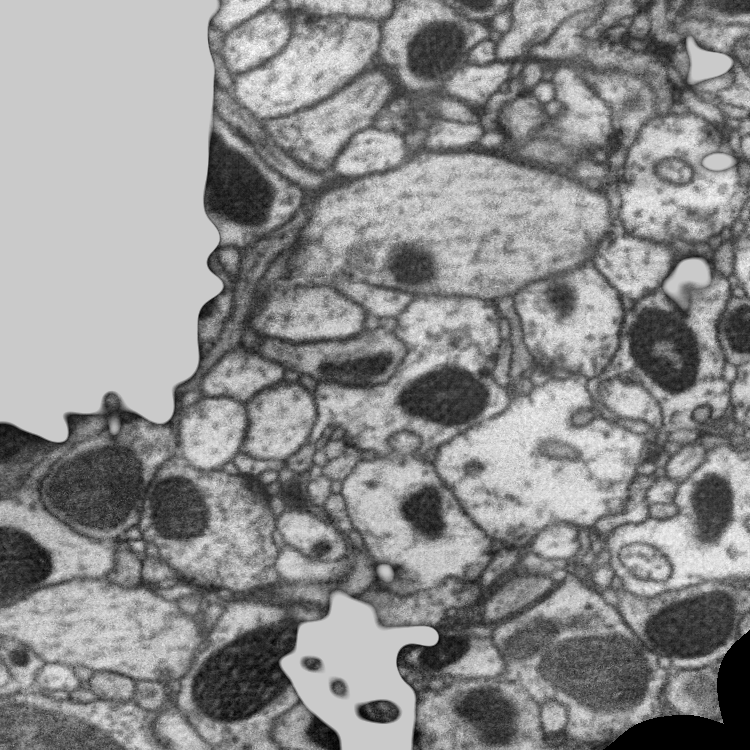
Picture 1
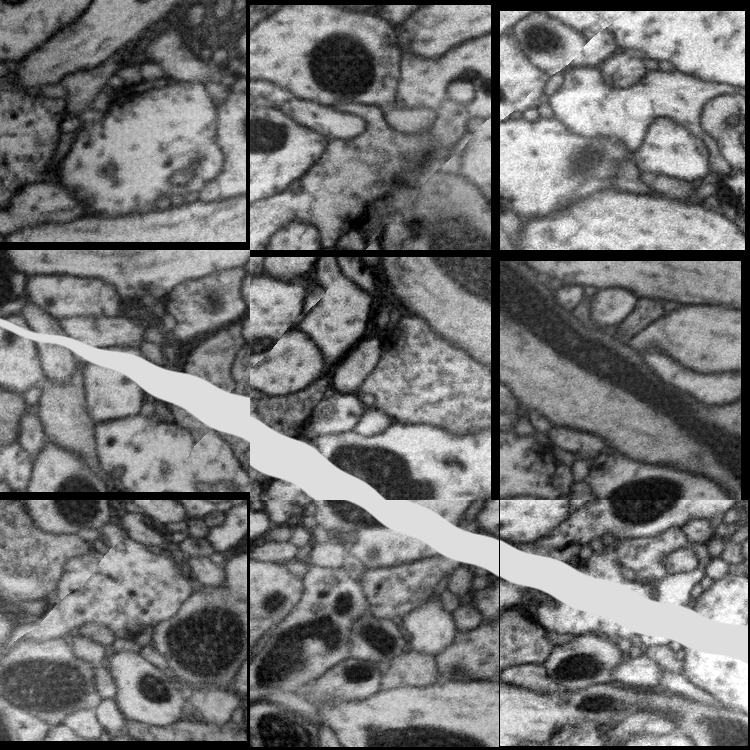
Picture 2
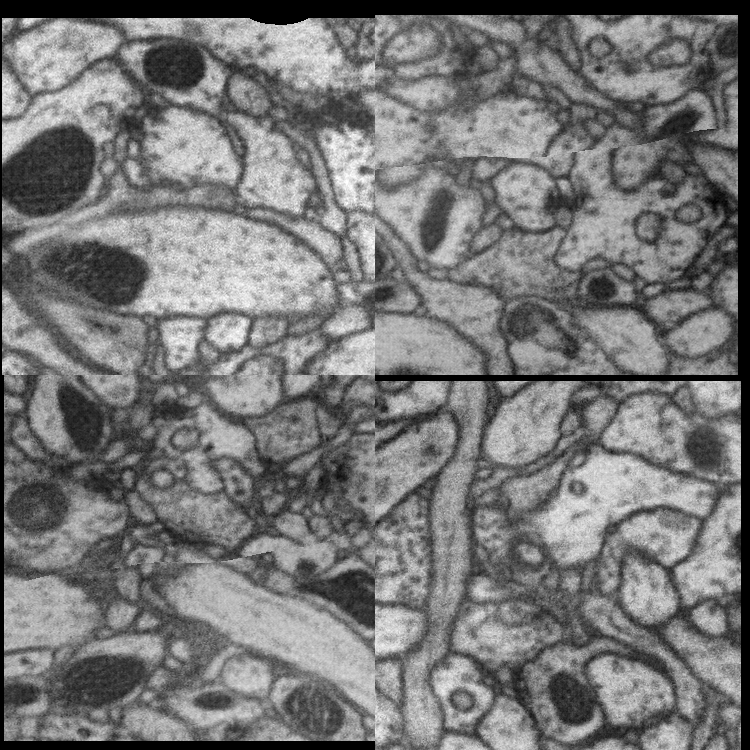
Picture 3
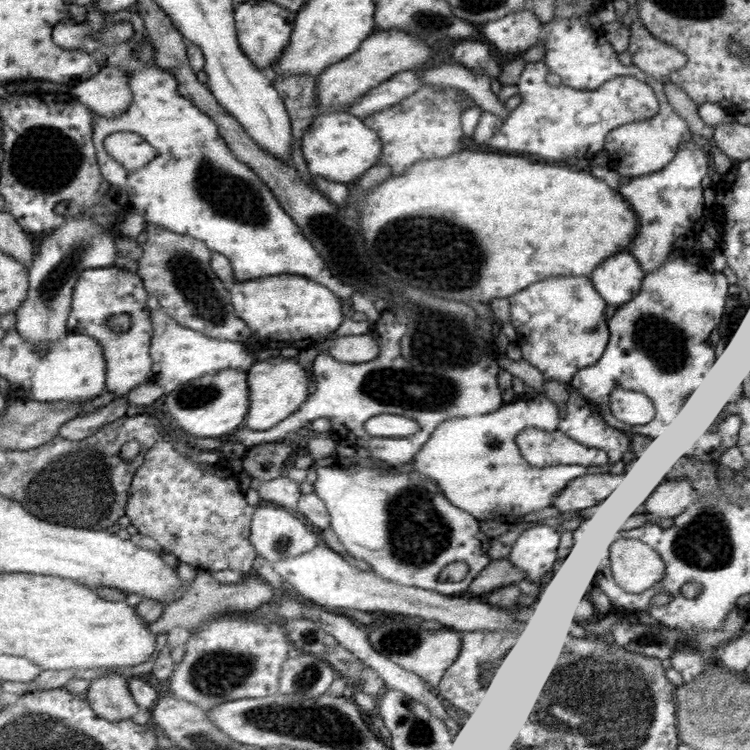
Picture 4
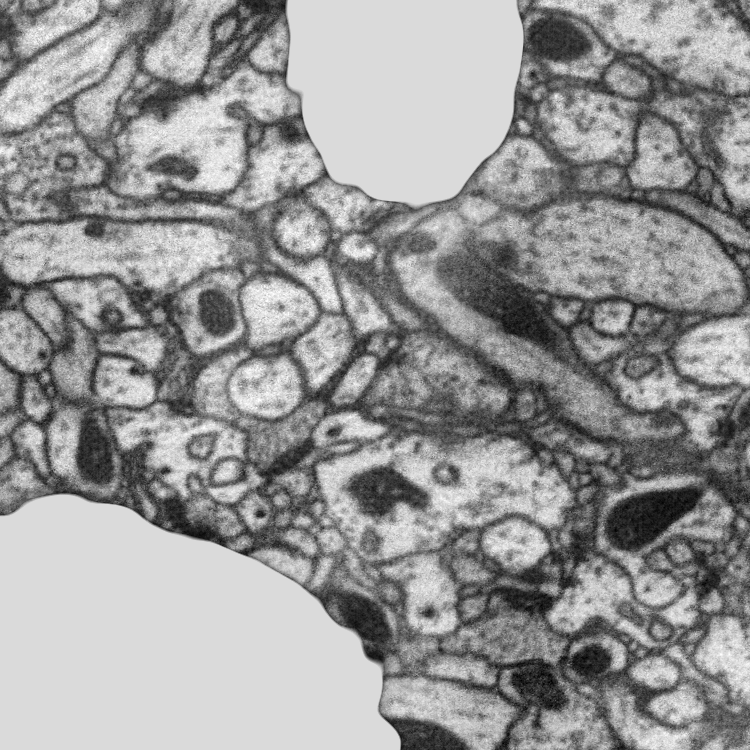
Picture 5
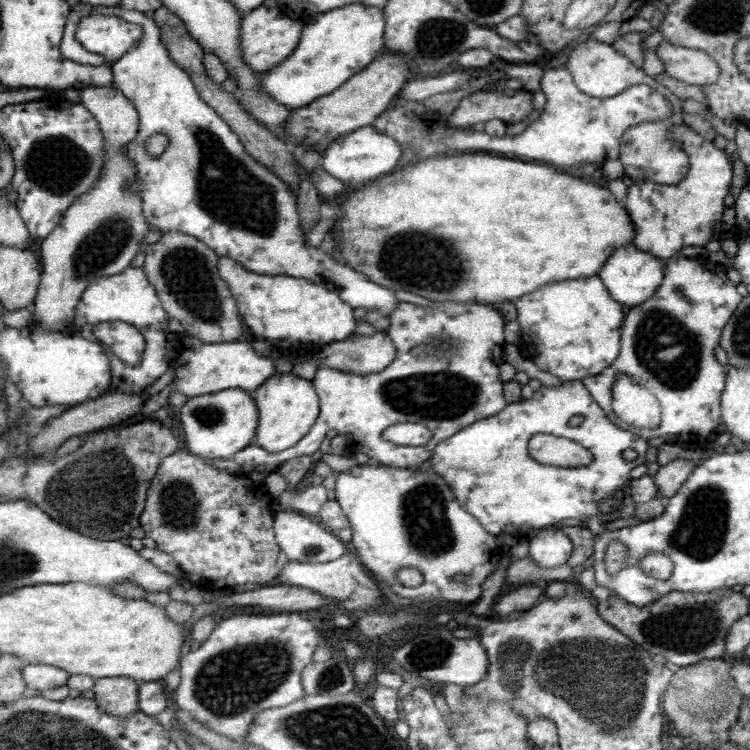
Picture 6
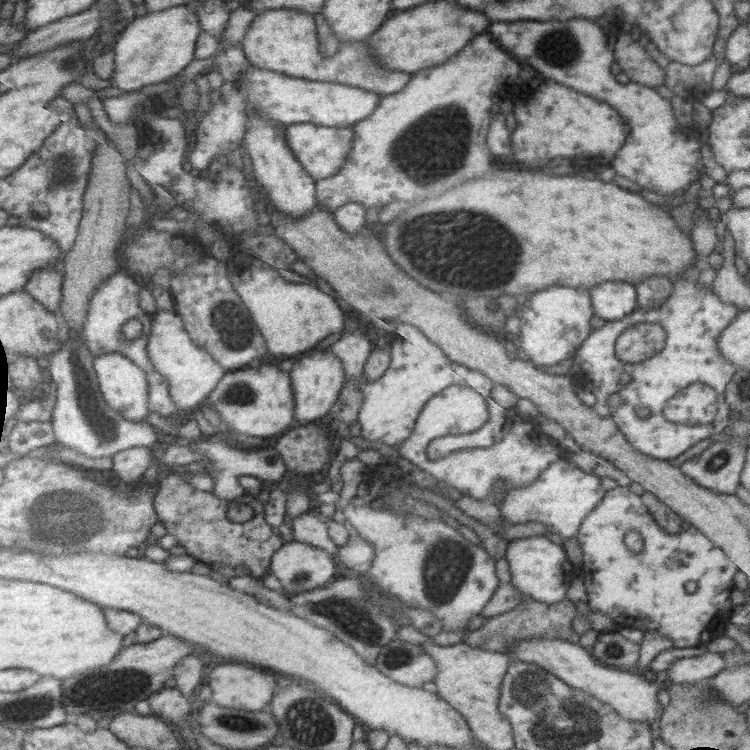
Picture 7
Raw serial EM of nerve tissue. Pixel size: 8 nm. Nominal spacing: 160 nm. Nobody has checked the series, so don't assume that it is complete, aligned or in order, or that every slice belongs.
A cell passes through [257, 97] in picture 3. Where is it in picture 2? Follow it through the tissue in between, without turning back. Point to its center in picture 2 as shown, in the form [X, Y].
[621, 71]

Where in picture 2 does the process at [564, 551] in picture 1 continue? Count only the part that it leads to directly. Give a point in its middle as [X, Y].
[525, 512]

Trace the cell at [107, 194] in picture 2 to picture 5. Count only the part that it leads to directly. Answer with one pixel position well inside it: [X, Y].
[197, 129]

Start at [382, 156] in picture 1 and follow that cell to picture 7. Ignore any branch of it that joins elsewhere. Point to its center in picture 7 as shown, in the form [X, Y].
[322, 152]

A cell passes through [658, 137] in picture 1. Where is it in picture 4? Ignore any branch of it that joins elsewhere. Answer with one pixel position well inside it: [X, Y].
[670, 204]

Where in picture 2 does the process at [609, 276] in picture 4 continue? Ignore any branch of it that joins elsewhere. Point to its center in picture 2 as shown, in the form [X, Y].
[610, 307]

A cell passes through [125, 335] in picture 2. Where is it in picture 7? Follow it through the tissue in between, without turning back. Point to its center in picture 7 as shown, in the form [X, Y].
[193, 373]

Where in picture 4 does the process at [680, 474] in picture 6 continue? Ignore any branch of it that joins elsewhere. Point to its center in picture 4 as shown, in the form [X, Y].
[667, 501]

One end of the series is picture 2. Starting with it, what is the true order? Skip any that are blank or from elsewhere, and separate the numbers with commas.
2, 5, 3, 7, 4, 6, 1

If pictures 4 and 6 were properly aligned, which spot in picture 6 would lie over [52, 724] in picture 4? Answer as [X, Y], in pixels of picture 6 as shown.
[62, 731]

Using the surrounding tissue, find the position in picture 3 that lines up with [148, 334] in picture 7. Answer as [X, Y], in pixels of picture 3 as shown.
[490, 710]

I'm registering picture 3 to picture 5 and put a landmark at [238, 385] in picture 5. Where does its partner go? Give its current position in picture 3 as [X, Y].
[227, 378]

